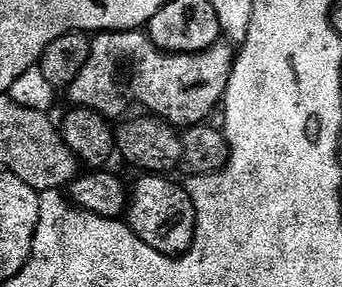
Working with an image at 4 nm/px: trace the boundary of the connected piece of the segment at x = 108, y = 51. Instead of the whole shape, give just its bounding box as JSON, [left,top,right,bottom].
[67,30,235,130]

